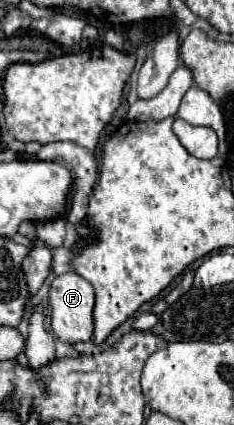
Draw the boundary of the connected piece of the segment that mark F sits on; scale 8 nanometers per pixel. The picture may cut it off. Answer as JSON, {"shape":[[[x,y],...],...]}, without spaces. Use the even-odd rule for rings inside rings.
{"shape":[[[68,272],[62,276],[56,276],[50,286],[50,308],[52,308],[52,330],[54,334],[70,344],[76,342],[88,342],[94,336],[94,302],[96,292],[88,280],[84,280],[76,272]]]}

